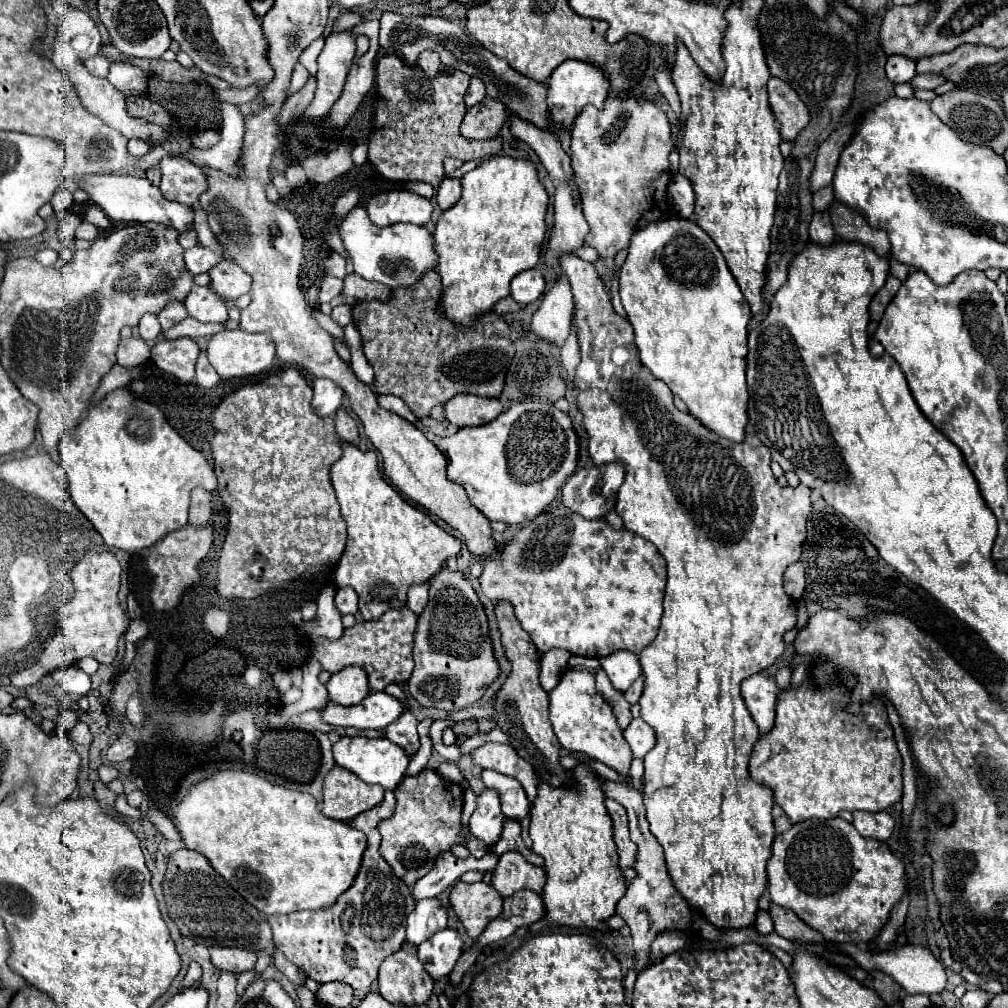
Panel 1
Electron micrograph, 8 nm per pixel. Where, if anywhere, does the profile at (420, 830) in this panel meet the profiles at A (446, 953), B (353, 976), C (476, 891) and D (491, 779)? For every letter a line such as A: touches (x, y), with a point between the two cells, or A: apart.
A: apart
B: touches (380, 844)
C: apart
D: apart

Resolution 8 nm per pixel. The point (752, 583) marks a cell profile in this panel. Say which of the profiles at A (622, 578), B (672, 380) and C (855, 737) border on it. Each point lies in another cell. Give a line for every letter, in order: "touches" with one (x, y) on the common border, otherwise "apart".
A: touches (665, 583)
B: touches (643, 363)
C: touches (751, 775)

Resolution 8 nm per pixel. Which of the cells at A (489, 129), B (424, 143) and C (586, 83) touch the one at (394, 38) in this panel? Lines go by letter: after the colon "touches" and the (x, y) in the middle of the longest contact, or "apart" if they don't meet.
A: touches (500, 101)
B: touches (402, 57)
C: touches (548, 106)

